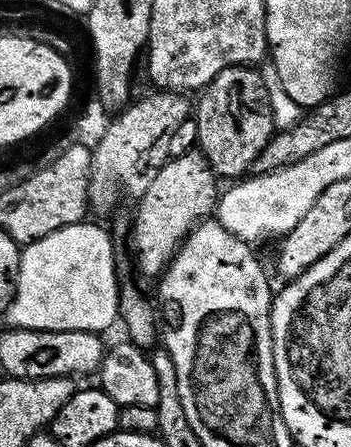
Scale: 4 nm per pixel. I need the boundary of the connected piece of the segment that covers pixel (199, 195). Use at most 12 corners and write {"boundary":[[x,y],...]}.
{"boundary":[[199,149],[168,158],[139,195],[130,240],[163,275],[215,212],[218,176]]}

